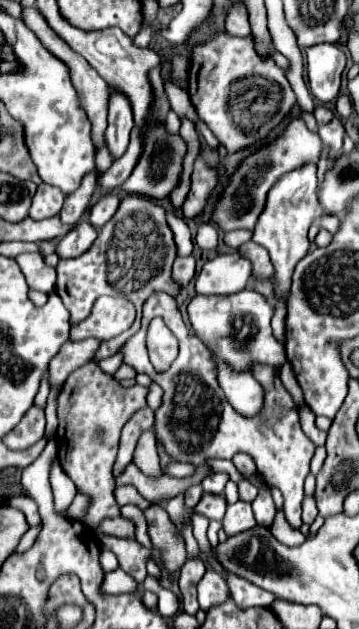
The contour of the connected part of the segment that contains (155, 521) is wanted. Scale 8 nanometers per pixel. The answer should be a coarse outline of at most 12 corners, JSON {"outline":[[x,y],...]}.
{"outline":[[157,504],[145,510],[151,542],[173,574],[185,564],[185,540]]}

